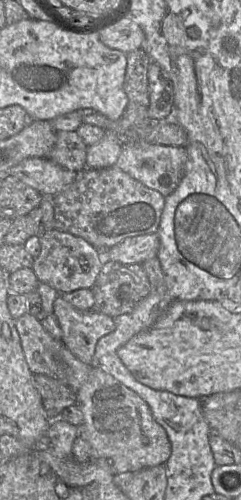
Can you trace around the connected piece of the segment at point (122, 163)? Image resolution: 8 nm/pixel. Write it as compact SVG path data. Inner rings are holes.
M124 144L115 166L143 185L166 197L179 185L185 174L187 161L188 154L184 146Z

